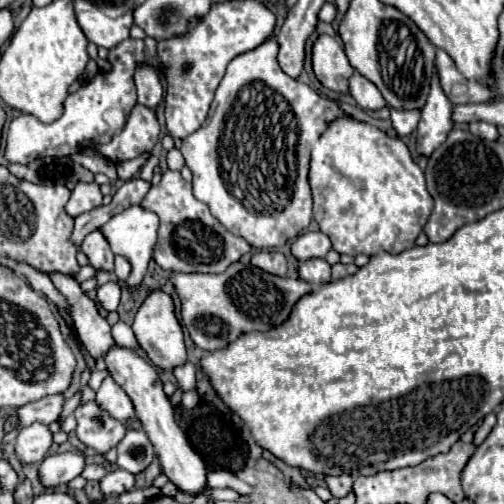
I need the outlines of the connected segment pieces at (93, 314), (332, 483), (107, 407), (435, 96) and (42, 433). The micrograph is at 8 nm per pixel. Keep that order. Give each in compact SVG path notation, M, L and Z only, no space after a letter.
M53 272L49 278L57 286L57 290L71 302L71 318L81 344L95 360L105 356L115 346L115 342L111 338L111 326L107 324L105 316L99 314L95 300L85 296L73 276Z
M327 476L325 482L327 482L327 486L335 498L347 496L351 492L351 486L353 486L351 476Z
M107 376L101 384L101 388L97 390L97 404L111 418L121 420L121 422L135 416L135 410L131 408L131 400L127 400L127 394L115 382L111 382L111 376Z
M437 70L431 78L431 92L425 108L421 110L421 120L417 128L417 152L429 156L439 144L447 140L447 134L453 130L453 104L445 96Z
M31 424L19 432L13 450L21 464L41 462L51 446L51 432L45 424Z

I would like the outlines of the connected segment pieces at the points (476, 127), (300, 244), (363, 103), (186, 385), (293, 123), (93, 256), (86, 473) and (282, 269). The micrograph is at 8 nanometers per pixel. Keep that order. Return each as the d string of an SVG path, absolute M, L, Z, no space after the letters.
M471 122L469 132L479 138L485 138L485 140L497 140L497 136L499 136L497 126L493 126L489 122Z
M305 232L291 244L291 254L297 262L311 258L325 258L331 250L331 242L323 232Z
M355 72L349 78L349 94L365 110L379 110L379 108L385 108L387 106L387 102L383 100L383 96L375 88L375 84L371 84L367 78L359 76L359 72Z
M187 362L185 366L175 368L173 374L175 374L175 378L177 378L177 382L179 382L179 386L181 386L183 392L195 390L195 372L197 372L197 368L191 362Z
M271 38L255 50L235 56L215 92L207 120L197 132L187 136L179 148L185 156L185 164L193 172L195 198L205 202L211 214L231 234L245 238L253 248L259 250L283 246L307 230L313 218L313 200L309 188L311 144L321 138L333 120L349 116L341 110L337 100L319 96L307 84L287 76L275 60L277 50L275 38Z
M99 230L91 232L85 238L81 250L89 258L89 266L93 266L95 270L107 270L107 272L113 270L113 252L111 252L107 240L103 240L103 234Z
M91 464L91 466L85 466L85 470L81 472L81 476L85 480L101 480L105 476L105 468L101 464Z
M257 252L251 258L251 264L269 272L269 274L275 274L275 276L287 274L287 260L281 252Z

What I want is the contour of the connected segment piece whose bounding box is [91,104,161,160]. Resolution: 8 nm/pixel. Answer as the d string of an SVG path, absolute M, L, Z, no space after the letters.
M135 104L125 128L111 138L107 144L91 144L91 148L107 158L119 158L125 160L125 152L129 154L127 158L133 160L141 156L143 152L151 152L155 142L159 140L161 126L157 122L155 110L143 104Z

